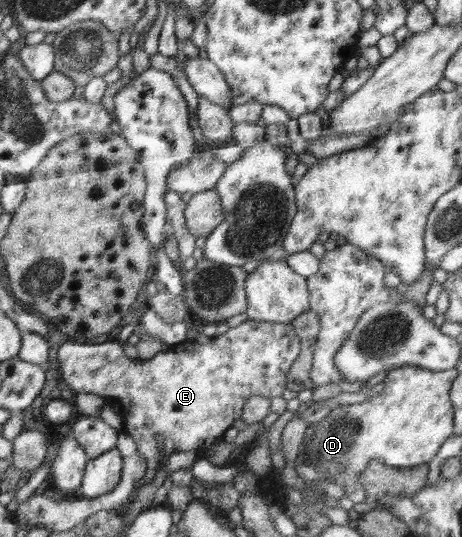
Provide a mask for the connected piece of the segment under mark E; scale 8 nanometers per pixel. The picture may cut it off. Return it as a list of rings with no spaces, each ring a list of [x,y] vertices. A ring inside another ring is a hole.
[[[248,319],[238,326],[230,327],[224,334],[212,337],[206,344],[186,339],[149,359],[126,358],[120,350],[119,341],[91,344],[65,341],[58,348],[57,359],[62,378],[70,389],[78,393],[86,392],[110,397],[118,403],[123,417],[123,431],[134,439],[138,452],[145,461],[145,475],[137,482],[135,494],[118,508],[123,510],[134,502],[139,488],[150,483],[156,476],[156,472],[162,468],[164,454],[170,456],[170,454],[194,450],[204,455],[202,450],[210,448],[218,436],[224,436],[224,432],[232,426],[232,423],[240,419],[247,398],[263,396],[272,399],[281,396],[287,389],[288,371],[300,351],[300,338],[290,323],[269,323]],[[156,436],[162,436],[164,454],[160,452]]]

